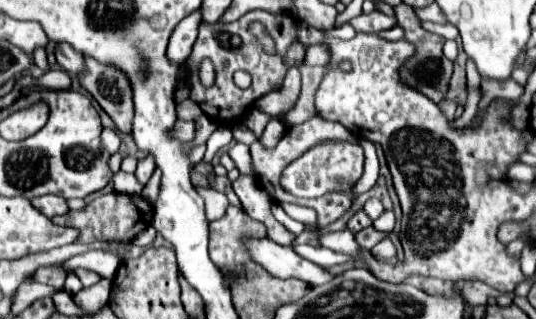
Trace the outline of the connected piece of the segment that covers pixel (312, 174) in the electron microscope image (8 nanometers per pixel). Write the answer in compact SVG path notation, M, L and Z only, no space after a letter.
M321 142L315 148L307 150L298 159L293 160L281 176L281 186L293 196L299 198L317 198L331 192L353 194L353 186L363 174L363 148L353 142Z

